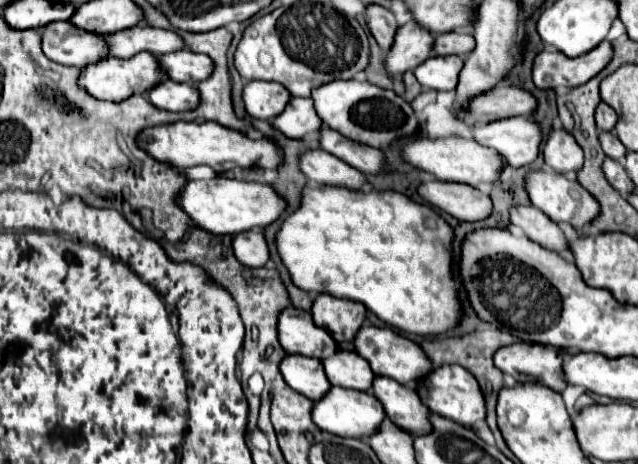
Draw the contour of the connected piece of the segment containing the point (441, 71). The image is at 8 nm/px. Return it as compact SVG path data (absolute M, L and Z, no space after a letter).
M432 56L414 70L414 76L424 88L454 90L458 84L460 68L462 58L458 56Z

